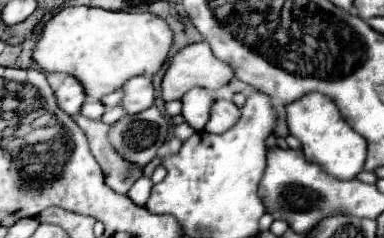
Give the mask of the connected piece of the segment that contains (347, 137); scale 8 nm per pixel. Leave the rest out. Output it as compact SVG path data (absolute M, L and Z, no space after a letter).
M306 94L306 98L286 106L286 122L292 136L302 144L302 154L308 162L314 162L322 172L338 178L352 180L364 170L366 158L366 140L354 132L346 120L338 114L338 108L322 94Z

